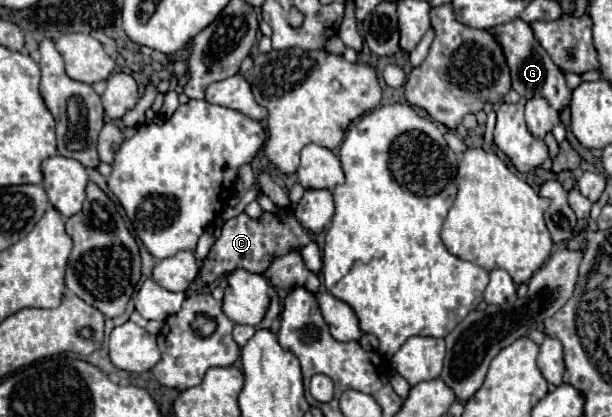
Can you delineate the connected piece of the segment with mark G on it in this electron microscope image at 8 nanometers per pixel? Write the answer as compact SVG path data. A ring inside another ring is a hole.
M512 21L508 25L500 25L500 29L490 29L490 33L496 37L496 41L502 45L510 73L512 73L512 89L526 99L544 97L550 107L554 107L558 113L570 105L572 91L566 87L564 73L552 63L548 53L538 45L538 41L532 35L532 29L524 21Z

